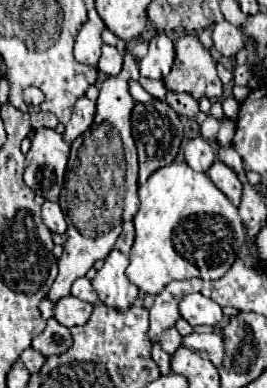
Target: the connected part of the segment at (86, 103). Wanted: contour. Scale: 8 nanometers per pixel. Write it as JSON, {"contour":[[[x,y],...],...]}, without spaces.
{"contour":[[[80,97],[74,105],[72,119],[66,123],[64,139],[68,143],[72,143],[76,137],[80,137],[84,131],[88,131],[94,121],[94,115],[96,115],[96,101],[90,101],[88,97]]]}

